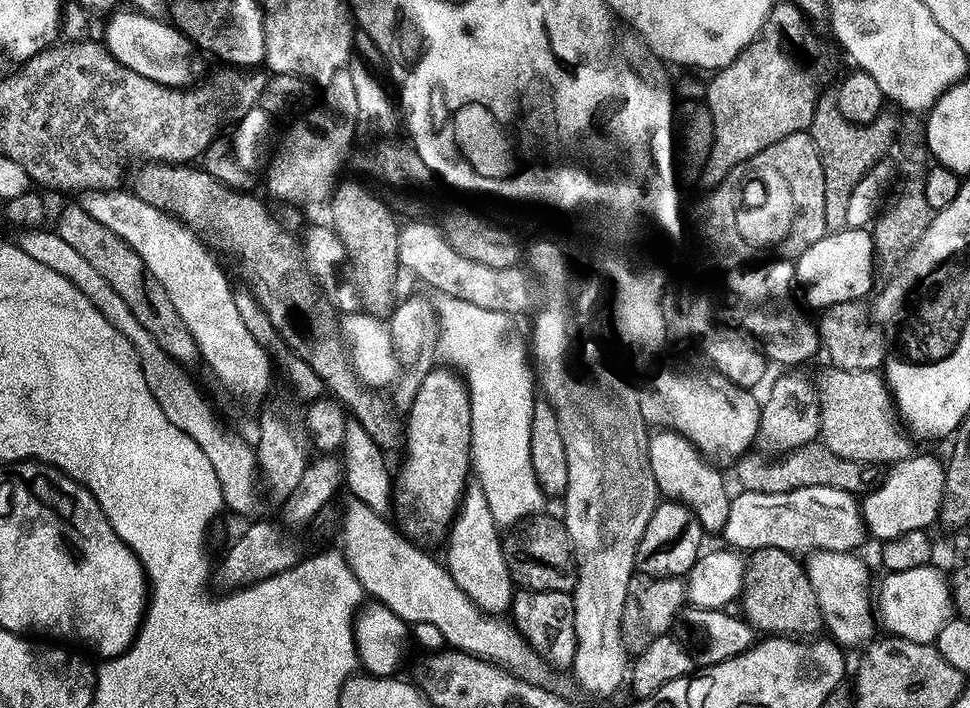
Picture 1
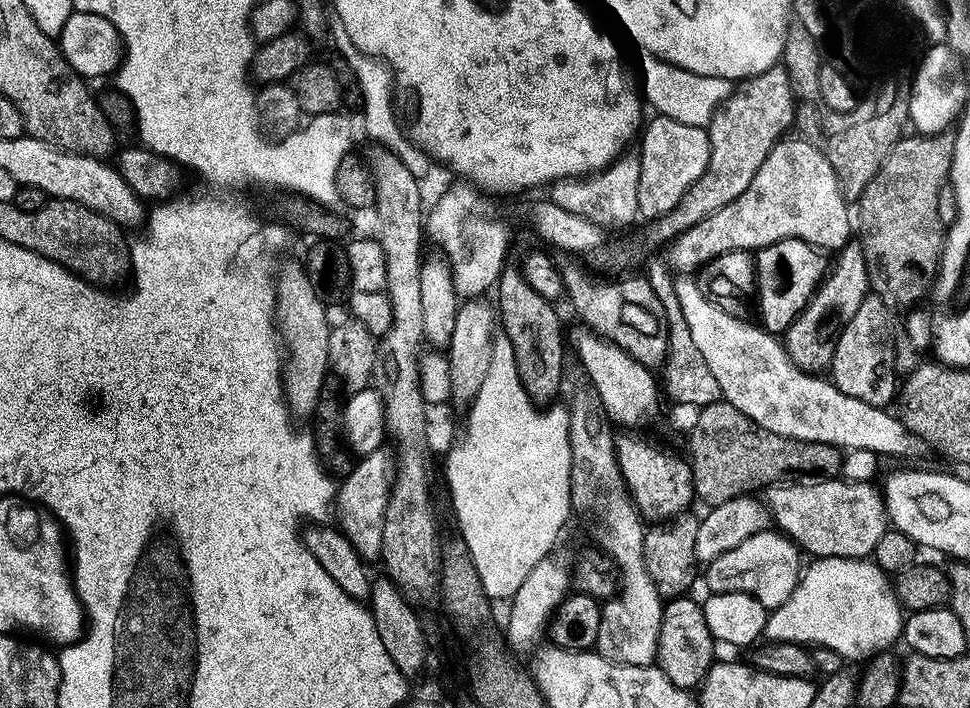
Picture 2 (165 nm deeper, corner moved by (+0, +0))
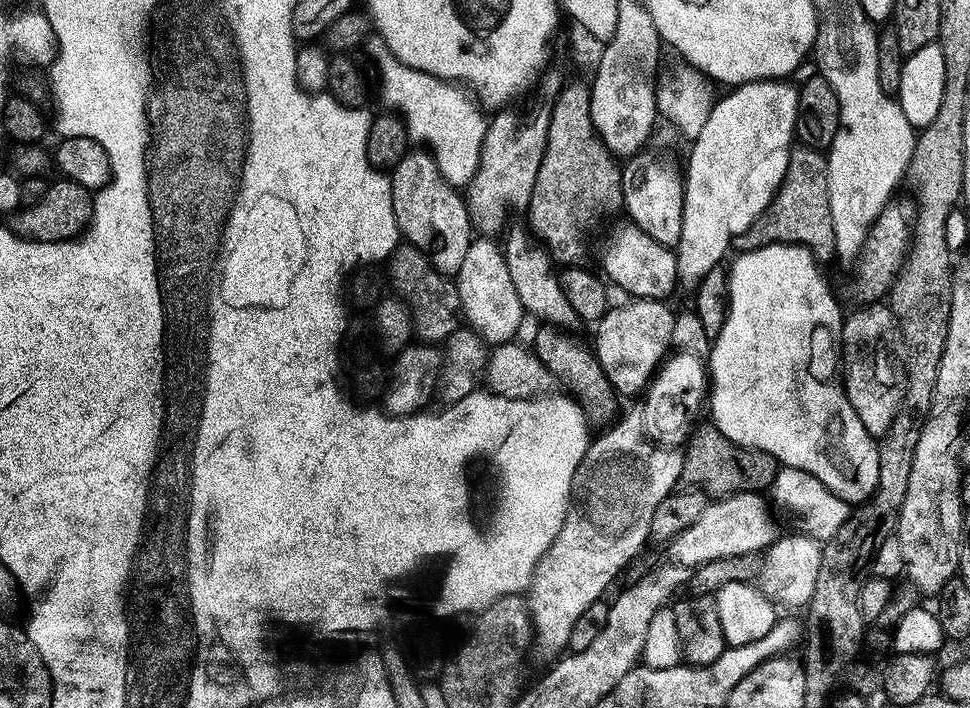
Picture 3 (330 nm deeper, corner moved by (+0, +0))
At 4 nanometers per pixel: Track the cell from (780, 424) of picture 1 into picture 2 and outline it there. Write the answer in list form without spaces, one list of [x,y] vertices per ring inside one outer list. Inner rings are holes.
[[[849,242],[835,255],[836,265],[833,268],[831,265],[830,271],[816,287],[816,293],[809,298],[808,305],[796,315],[794,322],[782,336],[783,346],[790,359],[802,371],[811,374],[831,369],[840,332],[848,320],[854,318],[858,306],[862,306],[864,299],[870,294],[866,258],[859,243]]]

